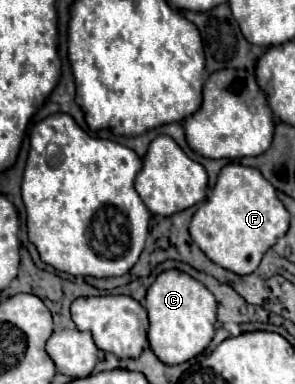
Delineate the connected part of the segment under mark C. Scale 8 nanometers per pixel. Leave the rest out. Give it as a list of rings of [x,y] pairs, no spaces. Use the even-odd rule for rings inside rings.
[[[164,271],[146,293],[144,307],[150,317],[150,349],[166,365],[180,365],[198,357],[212,341],[216,331],[216,299],[200,281],[182,271]]]

